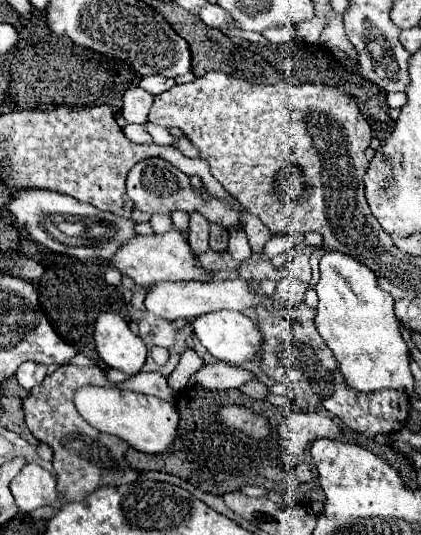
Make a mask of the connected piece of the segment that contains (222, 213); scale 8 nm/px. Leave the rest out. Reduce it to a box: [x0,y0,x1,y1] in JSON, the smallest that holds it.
[127,159,245,229]

